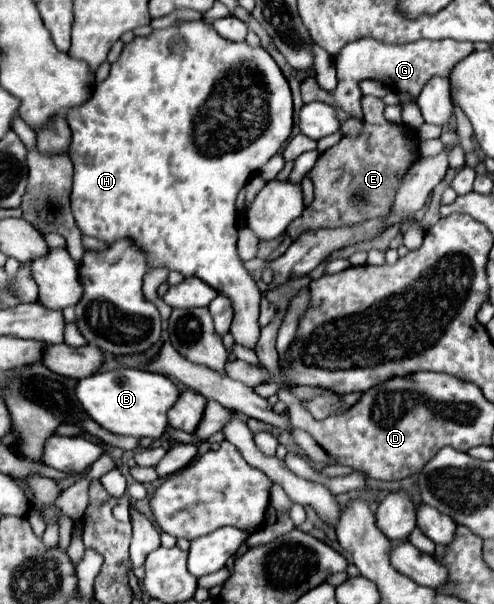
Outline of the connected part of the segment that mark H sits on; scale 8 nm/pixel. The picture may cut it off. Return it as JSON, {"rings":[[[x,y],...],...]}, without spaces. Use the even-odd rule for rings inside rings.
{"rings":[[[184,22],[166,30],[154,30],[146,38],[134,38],[130,44],[124,46],[120,58],[112,64],[110,76],[98,84],[90,96],[90,100],[84,106],[76,106],[66,114],[66,120],[72,130],[72,142],[70,142],[70,158],[74,164],[74,184],[72,184],[72,212],[76,226],[84,236],[94,236],[102,240],[104,244],[114,244],[120,238],[128,238],[134,242],[134,246],[146,256],[148,268],[156,268],[160,262],[160,268],[178,270],[184,276],[196,276],[210,284],[216,292],[228,296],[234,302],[234,320],[230,326],[230,332],[238,344],[244,344],[248,348],[256,348],[260,326],[258,326],[258,312],[260,312],[260,290],[256,282],[250,278],[246,268],[242,266],[242,260],[236,254],[236,196],[244,188],[244,184],[262,168],[278,150],[284,146],[284,142],[290,138],[292,124],[294,124],[294,108],[292,108],[292,94],[290,86],[278,68],[278,64],[272,60],[272,56],[264,48],[252,48],[246,42],[230,42],[224,40],[212,26],[206,26],[200,22]]]}

